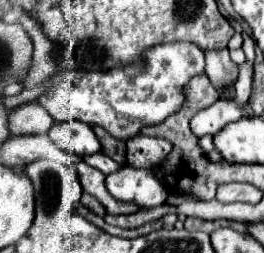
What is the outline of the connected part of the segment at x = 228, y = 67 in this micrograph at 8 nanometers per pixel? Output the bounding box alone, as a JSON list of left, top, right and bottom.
[204,48,238,88]

